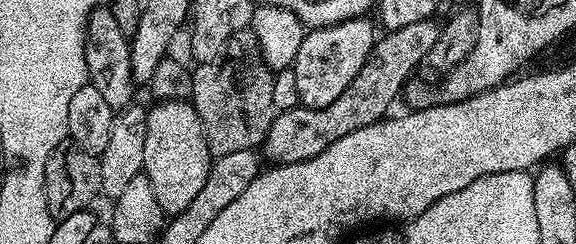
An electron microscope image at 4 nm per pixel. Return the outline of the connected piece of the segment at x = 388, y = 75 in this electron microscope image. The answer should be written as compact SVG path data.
M428 19L384 32L371 48L371 54L365 59L353 83L349 83L349 87L345 87L345 91L341 91L341 95L337 95L337 99L333 99L329 107L300 107L276 112L261 146L262 156L266 160L268 157L272 166L308 161L321 155L325 147L337 143L337 139L384 120L392 112L391 104L394 103L395 96L398 93L400 96L407 82L412 80L414 73L411 72L415 68L418 70L425 55L433 51L433 43L439 41L440 28L438 20L435 22L435 19Z

